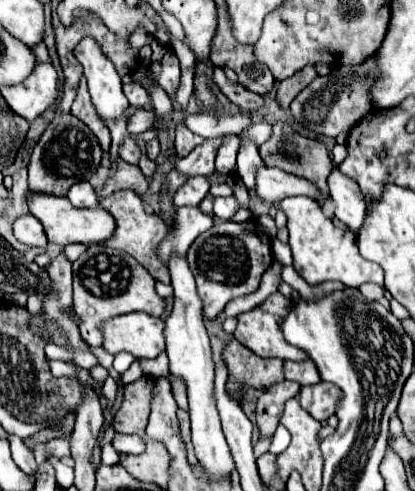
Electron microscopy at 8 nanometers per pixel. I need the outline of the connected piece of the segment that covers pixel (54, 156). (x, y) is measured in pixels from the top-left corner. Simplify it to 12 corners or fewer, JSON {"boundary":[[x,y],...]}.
{"boundary":[[76,32],[56,50],[64,72],[54,120],[28,164],[30,192],[66,196],[104,154],[70,112],[82,76]]}

